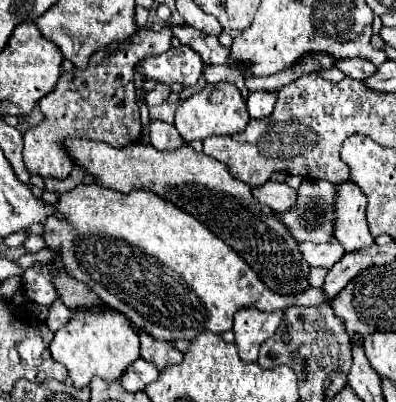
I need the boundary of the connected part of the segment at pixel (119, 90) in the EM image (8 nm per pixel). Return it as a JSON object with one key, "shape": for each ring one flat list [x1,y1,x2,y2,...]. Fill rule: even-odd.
{"shape":[[138,30,130,40,124,42,116,42,112,44,108,50,98,50,92,58,88,68,76,68,68,74,62,74,56,88,46,94,38,104,40,110,44,112,44,120,28,130,24,134,24,164,28,168,30,174,38,174,42,178,68,178,72,166,72,160,62,152,64,148,60,146,60,142,64,138,86,138,86,140,98,140,98,142,108,142,116,148,128,146,132,142,140,140,140,110,136,104,136,86,134,86,134,66,138,64,138,60,142,60,146,56,146,34,154,32,154,30]]}

